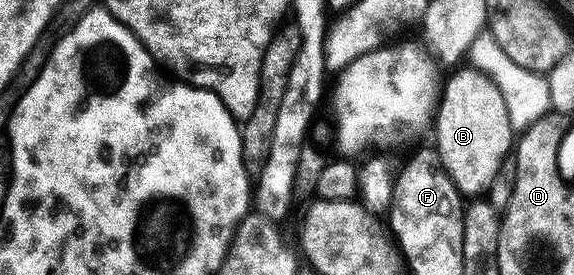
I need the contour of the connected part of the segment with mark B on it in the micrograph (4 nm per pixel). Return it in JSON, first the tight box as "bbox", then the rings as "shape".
{"bbox":[435,69,515,197],"shape":[[[466,69],[457,71],[444,80],[439,92],[439,102],[435,108],[435,127],[437,123],[437,143],[435,150],[439,153],[445,174],[465,197],[481,197],[488,192],[491,181],[501,171],[501,166],[510,158],[515,147],[515,132],[507,117],[507,107],[503,105],[502,94],[480,71]]]}

